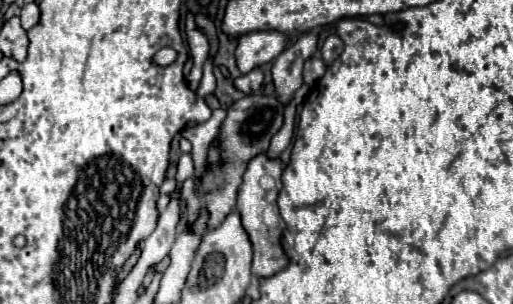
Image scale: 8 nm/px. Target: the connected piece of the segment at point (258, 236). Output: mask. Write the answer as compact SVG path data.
M260 153L256 157L252 157L246 165L244 177L242 177L242 185L238 191L238 211L242 215L242 225L252 241L252 249L254 249L254 261L252 261L252 275L256 279L260 277L270 277L278 271L282 271L288 265L288 257L284 255L282 247L280 247L280 233L284 231L284 221L278 213L278 205L276 205L276 197L278 191L282 189L282 171L284 171L284 163L280 157L270 159L268 153Z

